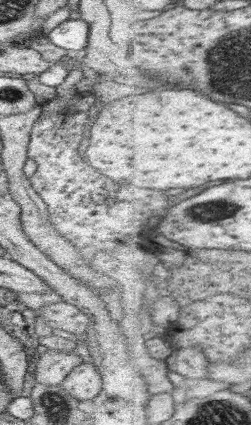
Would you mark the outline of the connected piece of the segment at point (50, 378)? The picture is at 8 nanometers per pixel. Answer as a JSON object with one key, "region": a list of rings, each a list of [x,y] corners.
{"region":[[[49,346],[46,352],[39,355],[35,364],[34,380],[37,383],[59,385],[79,363],[81,358],[74,352],[59,352]]]}

